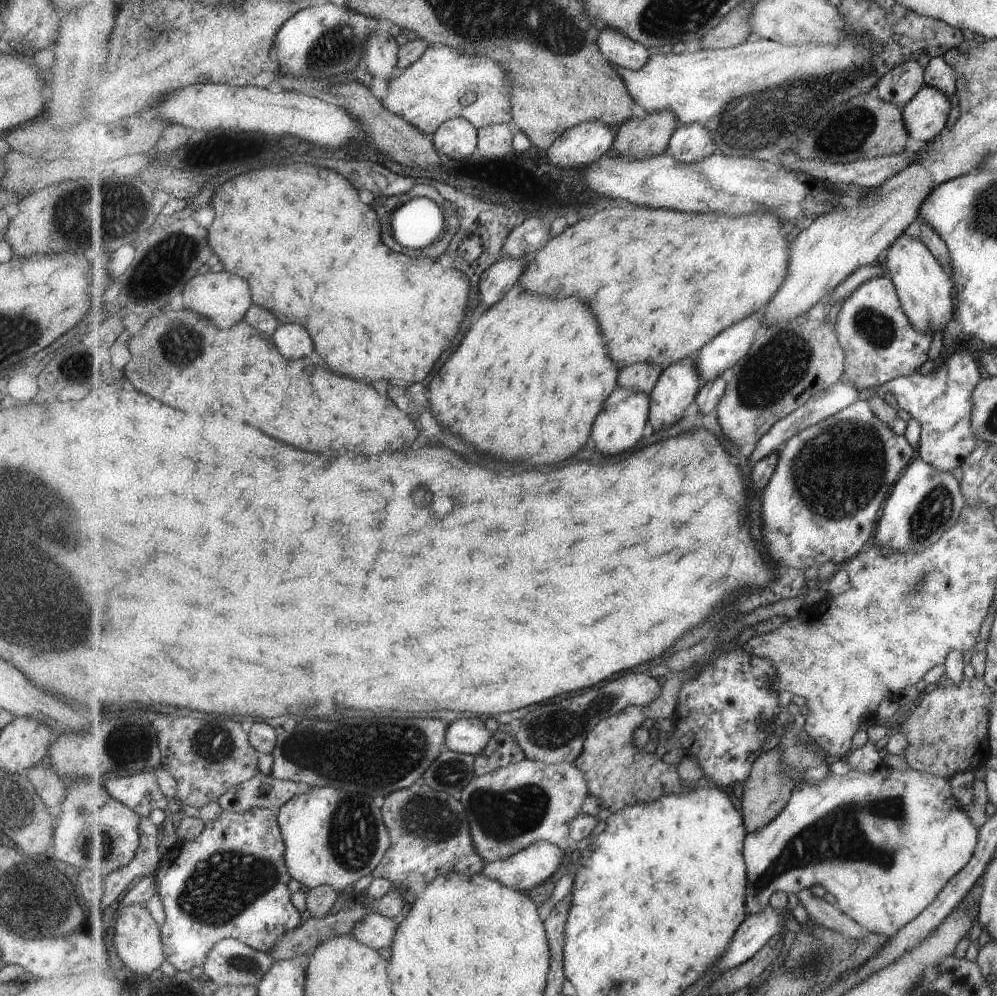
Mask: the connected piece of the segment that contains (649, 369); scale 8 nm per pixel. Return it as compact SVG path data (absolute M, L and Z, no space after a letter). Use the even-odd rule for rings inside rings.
M635 363L620 370L618 386L624 389L634 389L638 393L654 392L662 377L664 366L655 363Z

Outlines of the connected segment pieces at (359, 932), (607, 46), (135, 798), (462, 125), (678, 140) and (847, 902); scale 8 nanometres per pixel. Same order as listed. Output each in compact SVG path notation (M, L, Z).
M371 913L364 921L356 924L351 934L367 946L381 950L381 948L389 948L394 945L401 922L401 917Z
M615 27L603 28L598 43L604 57L617 67L642 69L652 55L643 43L635 42L635 39Z
M145 770L134 775L113 774L103 779L113 798L131 807L143 818L157 809L166 810L168 796L160 789L157 770Z
M455 117L439 127L433 141L439 152L460 161L478 152L478 128L463 117Z
M701 123L678 126L668 151L684 163L698 163L715 154L718 146L711 131Z
M888 757L885 764L873 772L863 772L851 769L844 775L829 775L817 783L801 783L795 787L790 804L774 821L760 830L748 833L744 854L748 868L747 908L749 915L761 912L770 904L771 897L778 891L792 891L797 894L803 889L809 889L813 884L822 885L828 892L837 898L838 907L851 918L854 918L867 932L876 932L888 938L895 936L910 920L917 917L946 885L946 882L962 869L973 856L975 842L978 842L977 830L971 824L969 817L964 813L960 802L951 794L948 779L913 770L907 766L905 770L891 768L890 762L895 760Z

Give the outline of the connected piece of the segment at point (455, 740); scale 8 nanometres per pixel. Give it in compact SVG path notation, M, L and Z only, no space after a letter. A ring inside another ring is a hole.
M484 718L457 720L448 728L445 749L478 755L489 744L494 733L485 726Z

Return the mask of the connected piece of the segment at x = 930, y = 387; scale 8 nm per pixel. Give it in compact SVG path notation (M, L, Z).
M959 349L948 357L939 368L933 368L926 374L913 373L895 377L882 384L877 394L883 397L891 392L899 408L910 414L912 434L923 462L950 472L961 466L977 445L970 425L970 412L973 410L970 396L981 380L981 372L977 358L973 358L973 352Z

